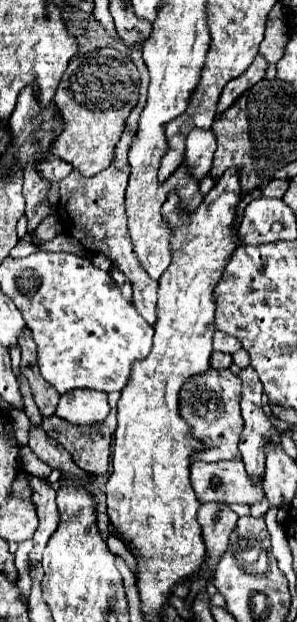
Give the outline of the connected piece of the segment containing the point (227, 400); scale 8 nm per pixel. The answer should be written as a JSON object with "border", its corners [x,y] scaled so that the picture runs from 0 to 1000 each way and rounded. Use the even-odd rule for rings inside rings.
{"border":[[[700,590],[673,603],[646,603],[606,625],[606,670],[633,680],[640,699],[667,706],[687,722],[646,728],[646,741],[727,744],[747,738],[815,738],[801,725],[822,674],[808,667],[808,609],[774,593]]]}

